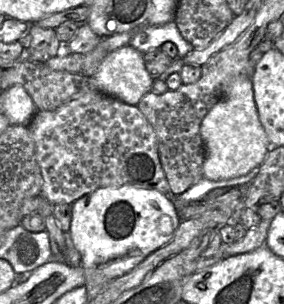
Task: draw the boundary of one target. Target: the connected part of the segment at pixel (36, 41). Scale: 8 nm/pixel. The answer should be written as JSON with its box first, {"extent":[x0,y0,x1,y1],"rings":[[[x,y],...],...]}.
{"extent":[27,24,63,63],"rings":[[[30,24],[29,33],[31,42],[27,51],[27,59],[46,63],[51,58],[59,56],[63,51],[63,44],[59,41],[56,31],[51,28],[42,28],[37,24]]]}

